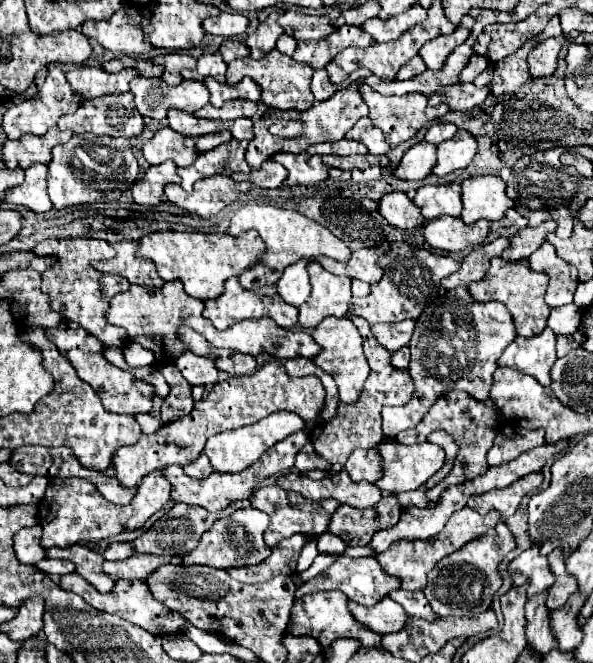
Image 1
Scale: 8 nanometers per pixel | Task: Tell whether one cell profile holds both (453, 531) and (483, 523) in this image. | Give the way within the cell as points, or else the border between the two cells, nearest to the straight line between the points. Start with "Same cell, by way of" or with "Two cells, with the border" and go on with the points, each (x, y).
Same cell, by way of (469, 529)

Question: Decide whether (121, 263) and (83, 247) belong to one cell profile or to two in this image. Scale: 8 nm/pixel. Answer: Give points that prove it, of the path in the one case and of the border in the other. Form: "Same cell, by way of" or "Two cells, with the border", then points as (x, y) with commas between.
Two cells, with the border (111, 245), (113, 251), (115, 251), (115, 256), (109, 260), (95, 261), (93, 263), (94, 268), (104, 272), (104, 274), (124, 277), (131, 285)

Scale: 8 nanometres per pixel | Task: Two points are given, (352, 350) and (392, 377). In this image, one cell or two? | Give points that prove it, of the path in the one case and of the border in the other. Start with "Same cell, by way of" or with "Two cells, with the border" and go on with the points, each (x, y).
Two cells, with the border (341, 403), (351, 404), (358, 400), (361, 389), (363, 389), (371, 372), (370, 365), (363, 351), (362, 335), (358, 328), (356, 328), (353, 319)

